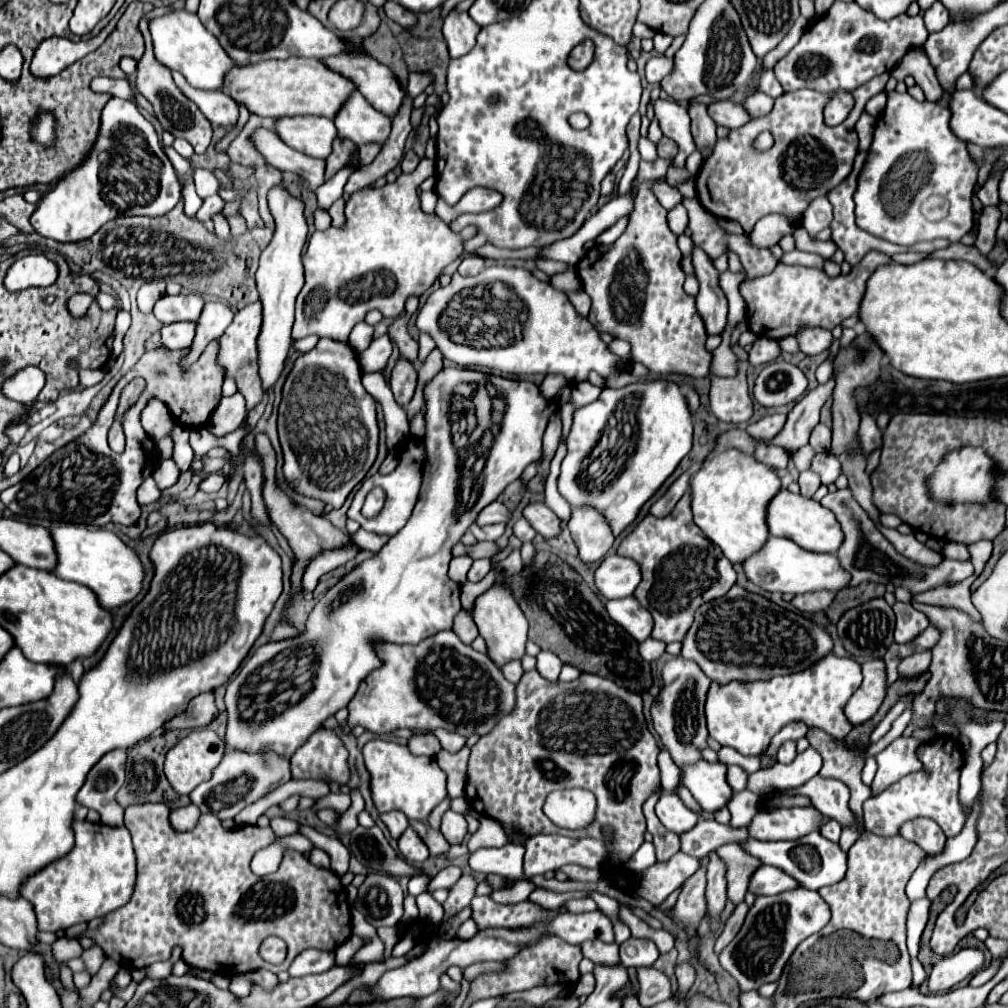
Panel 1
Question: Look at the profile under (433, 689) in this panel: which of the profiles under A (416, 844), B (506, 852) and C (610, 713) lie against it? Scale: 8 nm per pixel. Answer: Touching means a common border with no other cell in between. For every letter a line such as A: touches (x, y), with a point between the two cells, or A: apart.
A: apart
B: apart
C: touches (504, 714)

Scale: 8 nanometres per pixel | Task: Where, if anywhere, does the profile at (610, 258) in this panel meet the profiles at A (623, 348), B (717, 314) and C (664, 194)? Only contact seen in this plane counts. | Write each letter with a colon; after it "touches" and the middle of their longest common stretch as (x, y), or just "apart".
A: touches (629, 344)
B: touches (701, 316)
C: touches (657, 198)

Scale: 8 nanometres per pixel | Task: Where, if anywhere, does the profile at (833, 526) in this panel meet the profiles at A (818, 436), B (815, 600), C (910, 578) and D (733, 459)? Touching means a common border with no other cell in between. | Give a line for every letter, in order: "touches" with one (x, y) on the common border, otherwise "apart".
A: apart
B: apart
C: touches (838, 521)
D: touches (767, 512)

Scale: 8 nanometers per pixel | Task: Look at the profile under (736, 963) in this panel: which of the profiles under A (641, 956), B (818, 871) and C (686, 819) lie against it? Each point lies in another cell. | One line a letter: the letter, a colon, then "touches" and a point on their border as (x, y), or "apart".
A: apart
B: touches (808, 888)
C: apart

